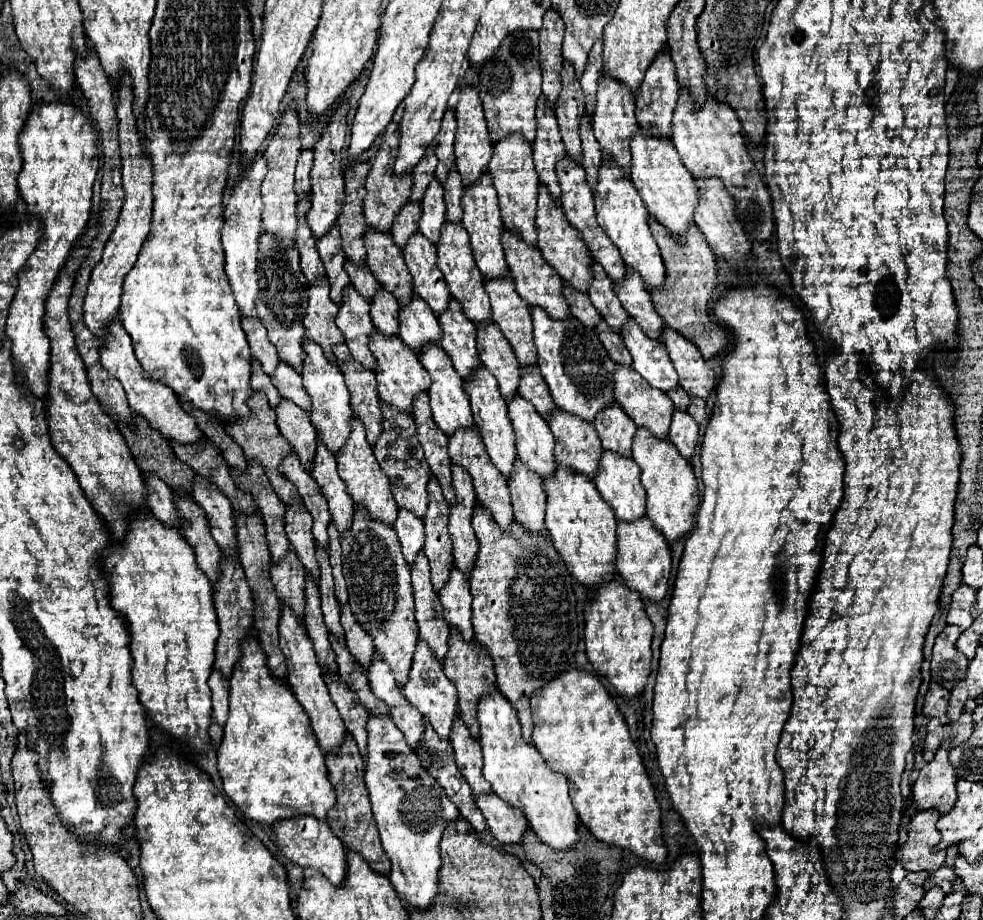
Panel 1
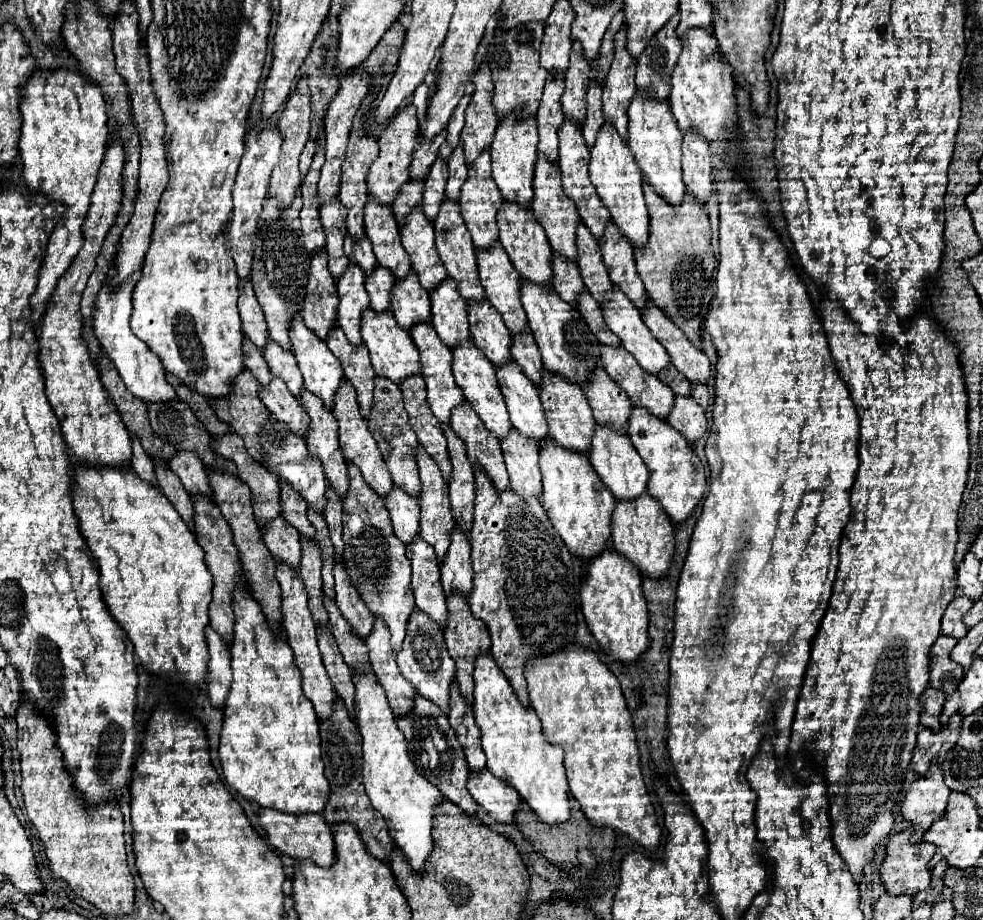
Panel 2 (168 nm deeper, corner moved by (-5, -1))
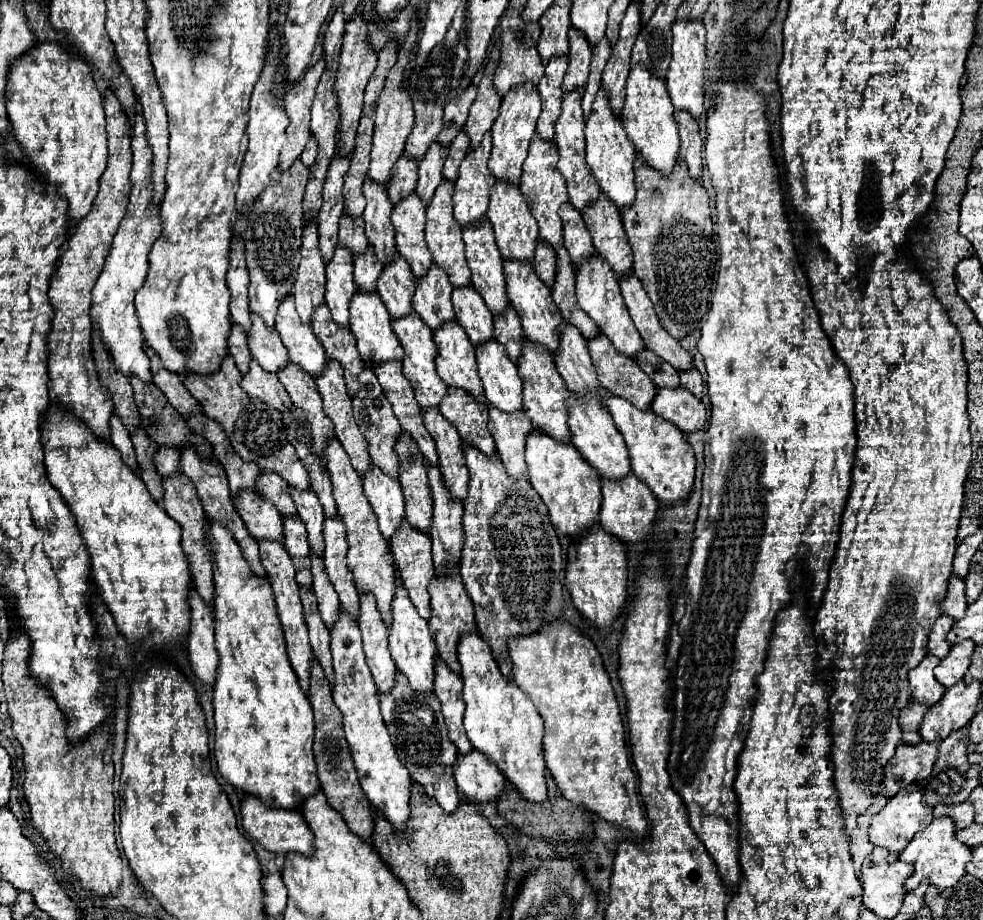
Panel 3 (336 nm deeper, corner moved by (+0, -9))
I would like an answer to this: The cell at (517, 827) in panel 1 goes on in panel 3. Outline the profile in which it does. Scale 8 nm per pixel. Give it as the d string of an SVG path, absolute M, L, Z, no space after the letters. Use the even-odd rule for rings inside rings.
M476 749L458 757L454 779L470 803L496 803L506 787L504 775Z

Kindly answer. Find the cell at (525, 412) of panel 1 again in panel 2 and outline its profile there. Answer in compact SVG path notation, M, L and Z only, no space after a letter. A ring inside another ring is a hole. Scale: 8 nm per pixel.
M509 361L507 365L497 367L497 381L507 403L513 427L523 435L533 437L535 441L545 439L549 429L539 401L539 391L537 387L533 387L529 377L525 377L523 369L515 361Z

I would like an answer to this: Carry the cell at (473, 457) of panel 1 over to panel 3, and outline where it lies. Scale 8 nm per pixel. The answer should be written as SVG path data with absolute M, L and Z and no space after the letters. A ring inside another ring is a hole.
M448 389L448 395L440 403L440 413L448 419L460 433L460 439L466 445L476 447L486 457L496 453L494 439L488 431L488 409L468 397L462 389Z

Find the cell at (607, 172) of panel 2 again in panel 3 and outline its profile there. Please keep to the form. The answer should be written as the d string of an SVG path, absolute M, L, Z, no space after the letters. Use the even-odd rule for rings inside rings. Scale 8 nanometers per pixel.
M604 91L596 95L596 101L592 105L592 117L586 123L586 163L590 173L600 185L600 191L618 207L628 209L634 201L636 189L634 189L634 159L636 151L632 149L628 135L624 133L624 127L614 117L608 99L604 97Z

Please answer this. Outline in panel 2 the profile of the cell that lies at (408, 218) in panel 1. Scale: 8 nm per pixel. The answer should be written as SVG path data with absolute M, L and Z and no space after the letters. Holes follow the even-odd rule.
M407 181L397 197L397 201L393 201L393 213L397 217L397 223L403 223L403 219L409 215L409 211L419 205L423 199L423 181Z

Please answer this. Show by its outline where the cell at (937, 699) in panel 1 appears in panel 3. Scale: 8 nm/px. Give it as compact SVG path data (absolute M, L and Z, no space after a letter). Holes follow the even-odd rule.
M910 701L910 703L900 711L900 725L902 725L902 731L904 731L902 743L918 745L918 743L924 741L924 739L920 737L920 725L922 725L922 719L924 719L924 713L926 713L926 711L928 711L928 705L918 703L918 701Z

